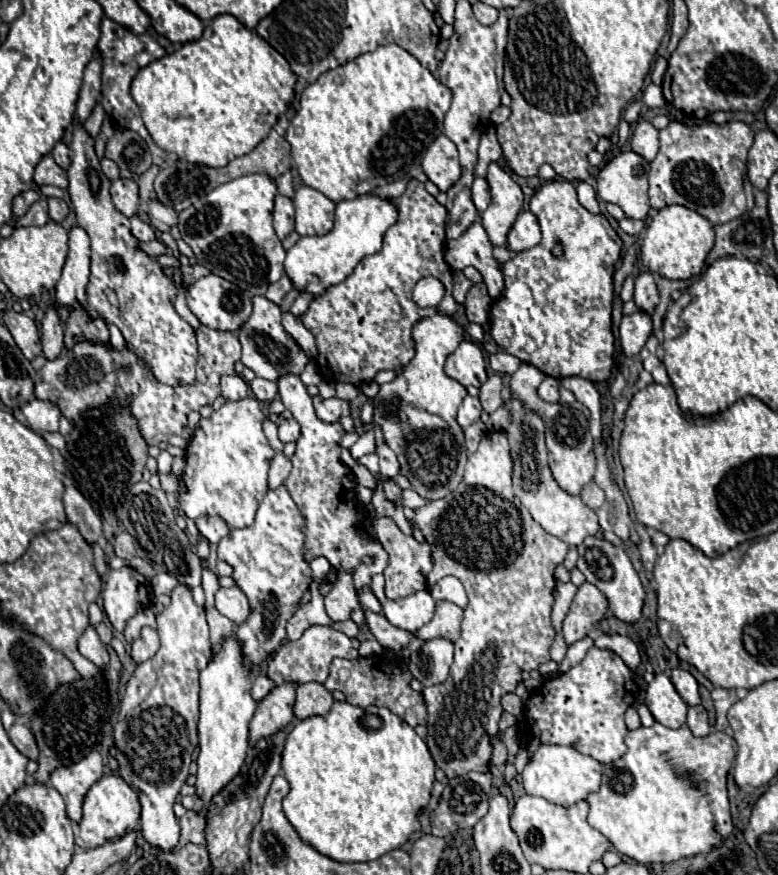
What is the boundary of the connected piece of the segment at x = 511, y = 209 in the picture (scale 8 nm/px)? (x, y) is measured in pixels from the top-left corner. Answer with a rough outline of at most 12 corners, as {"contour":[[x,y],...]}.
{"contour":[[490,164],[486,180],[492,202],[482,226],[494,246],[508,232],[522,210],[520,186]]}

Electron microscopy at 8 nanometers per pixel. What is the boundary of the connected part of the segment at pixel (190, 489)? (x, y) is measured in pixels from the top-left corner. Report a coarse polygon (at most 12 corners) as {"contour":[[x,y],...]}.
{"contour":[[256,398],[202,418],[178,508],[248,528],[274,456]]}

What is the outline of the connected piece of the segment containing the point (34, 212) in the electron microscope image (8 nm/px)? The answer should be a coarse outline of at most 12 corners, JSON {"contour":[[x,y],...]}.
{"contour":[[46,198],[34,202],[16,226],[42,226],[48,222]]}

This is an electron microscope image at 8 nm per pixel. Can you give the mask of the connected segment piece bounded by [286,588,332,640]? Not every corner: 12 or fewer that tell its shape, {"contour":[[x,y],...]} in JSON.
{"contour":[[312,588],[312,600],[288,622],[290,640],[310,626],[330,626],[322,594]]}

